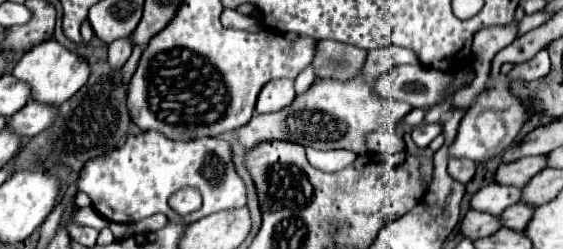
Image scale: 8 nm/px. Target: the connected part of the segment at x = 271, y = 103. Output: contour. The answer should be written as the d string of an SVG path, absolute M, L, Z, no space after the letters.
M281 78L281 80L273 80L269 82L259 98L257 98L257 108L255 112L277 112L277 110L285 110L291 106L295 98L295 92L293 92L293 80L287 80L287 78Z

